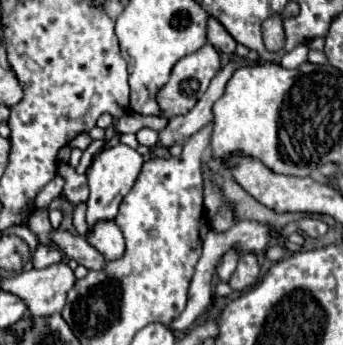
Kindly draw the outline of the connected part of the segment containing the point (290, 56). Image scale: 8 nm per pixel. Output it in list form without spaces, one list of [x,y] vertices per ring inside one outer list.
[[[298,45],[296,49],[292,49],[290,53],[286,53],[280,61],[280,65],[284,69],[296,69],[298,65],[302,65],[308,59],[308,45]]]

